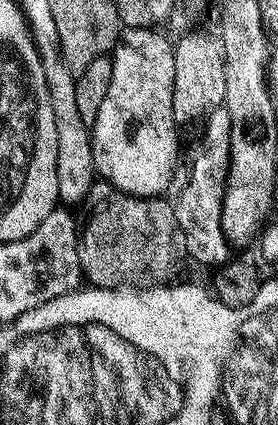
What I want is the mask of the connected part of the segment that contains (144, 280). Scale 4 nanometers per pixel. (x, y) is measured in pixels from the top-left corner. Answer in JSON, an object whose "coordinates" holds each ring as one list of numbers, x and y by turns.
{"coordinates":[[97,179,90,188,88,205,89,214,85,217,85,225,83,221,80,226,77,250,84,280,90,286,98,289,152,289,170,284,176,278,173,276,184,267,189,252,183,227,179,227,179,219,168,200,161,197,133,197,130,193,119,191,109,181]]}

